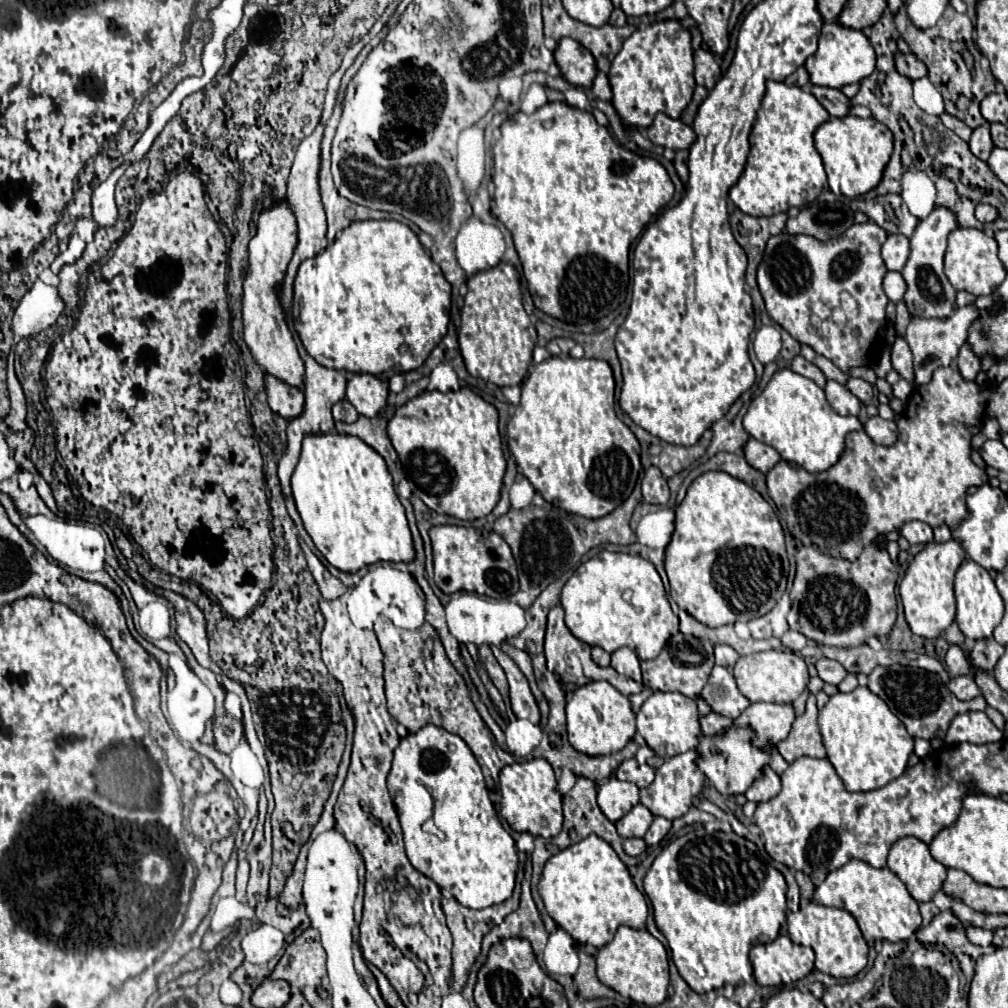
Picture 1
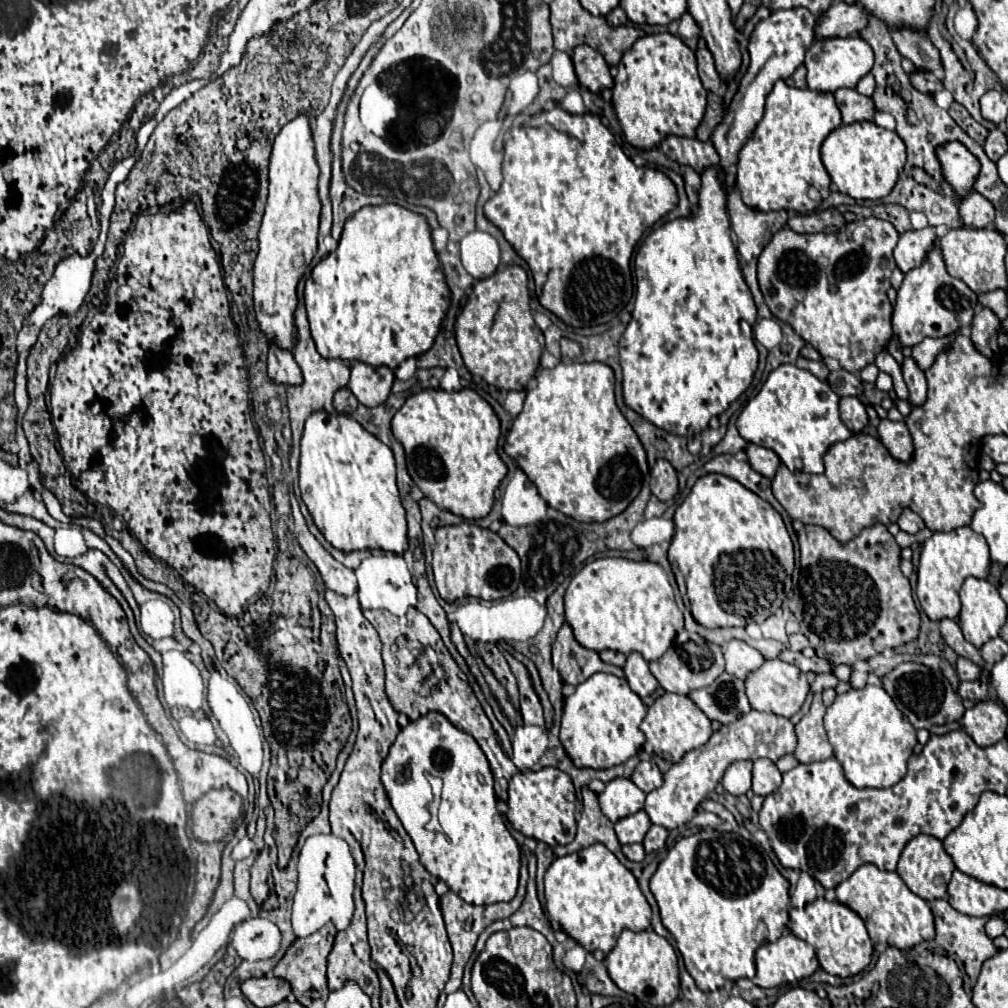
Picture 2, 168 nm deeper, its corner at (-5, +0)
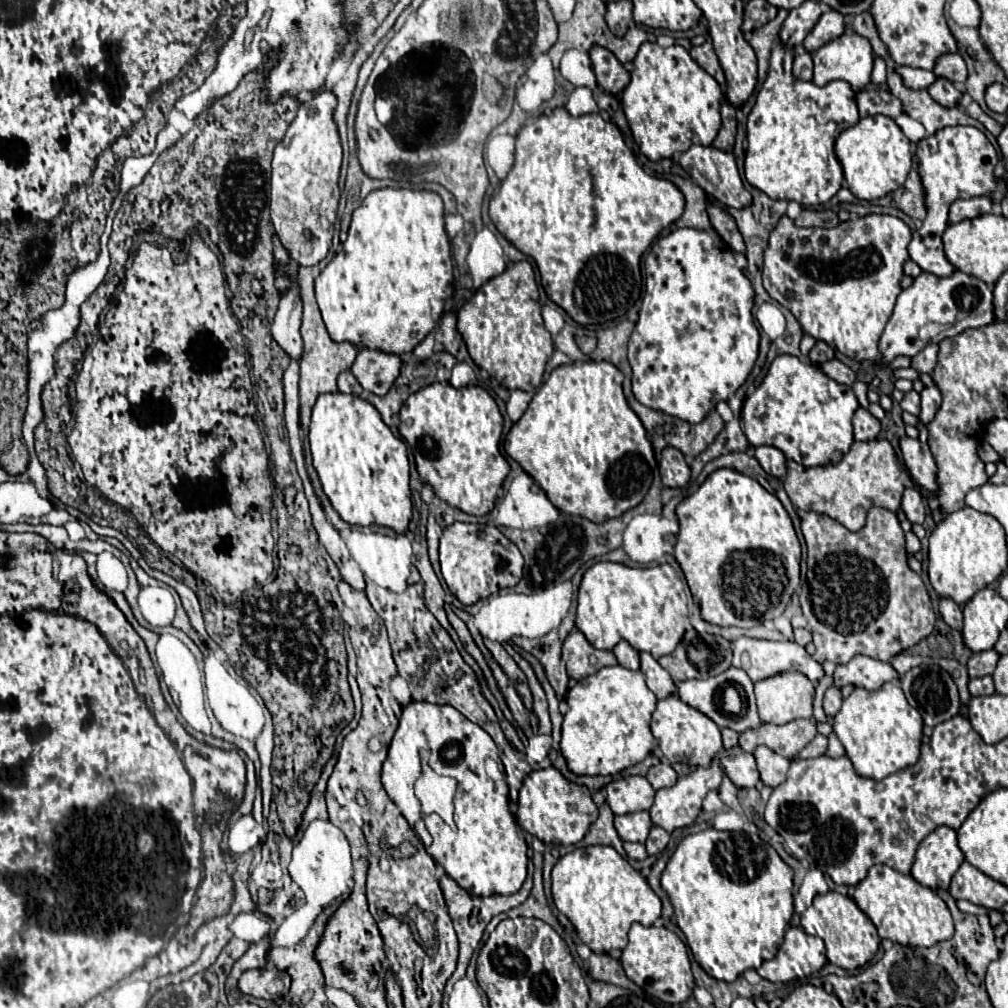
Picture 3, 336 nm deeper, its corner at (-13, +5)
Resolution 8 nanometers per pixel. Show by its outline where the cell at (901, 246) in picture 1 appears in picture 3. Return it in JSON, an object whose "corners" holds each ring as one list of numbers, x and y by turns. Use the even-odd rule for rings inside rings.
{"corners":[[945,127,935,135,917,143,917,169,925,187,925,205,927,217,923,227,913,231,911,243,907,247,909,257,927,273,933,275,951,275,955,267,945,259,943,253,943,233,949,225,949,207,959,197,979,197,993,195,993,203,999,203,1005,195,1005,183,995,181,993,167,997,165,997,151,989,139,975,127]]}

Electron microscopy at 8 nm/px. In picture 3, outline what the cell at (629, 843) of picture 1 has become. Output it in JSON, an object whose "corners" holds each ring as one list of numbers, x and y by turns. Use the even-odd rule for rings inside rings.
{"corners":[[625,843,625,853,631,859,647,859,647,851,643,843]]}

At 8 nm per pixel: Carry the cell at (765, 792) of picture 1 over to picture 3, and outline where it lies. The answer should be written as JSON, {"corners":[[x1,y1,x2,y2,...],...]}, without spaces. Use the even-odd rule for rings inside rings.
{"corners":[[757,747,757,751,753,755,757,759,757,769,761,773,761,781,767,787,775,789,787,779,787,771,789,771,789,763,791,763,789,759,777,755,769,747]]}

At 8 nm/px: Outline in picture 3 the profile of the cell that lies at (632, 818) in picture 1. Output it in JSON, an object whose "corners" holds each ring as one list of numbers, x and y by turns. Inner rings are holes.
{"corners":[[635,811,621,817,615,817,615,829,623,841,639,841,645,843,653,821,647,811]]}

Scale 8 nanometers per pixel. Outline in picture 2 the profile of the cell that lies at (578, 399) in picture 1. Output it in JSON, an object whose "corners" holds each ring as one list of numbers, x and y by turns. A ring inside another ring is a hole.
{"corners":[[559,362,555,368,539,370,535,386,527,392,525,406,515,418,503,446,505,454,519,464,551,508,583,524,605,522,621,514,635,500,649,472,645,450,615,404,613,386,613,370,601,362]]}

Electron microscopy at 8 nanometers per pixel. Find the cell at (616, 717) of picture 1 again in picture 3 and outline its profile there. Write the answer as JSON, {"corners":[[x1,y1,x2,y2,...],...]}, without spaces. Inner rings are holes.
{"corners":[[621,665,603,667,597,673,581,679,567,693,569,711,563,719,563,735,561,735,561,751,569,763,569,769,579,775,613,775,621,769,627,769,639,761,643,761,655,747,657,739,649,729,651,713,655,711,657,697,645,685,645,677,641,671,631,671]]}

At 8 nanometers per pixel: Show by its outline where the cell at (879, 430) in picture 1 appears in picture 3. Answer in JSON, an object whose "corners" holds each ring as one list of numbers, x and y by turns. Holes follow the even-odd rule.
{"corners":[[901,437,899,441,901,453,903,453,903,461,911,473,911,477,925,489,933,491,937,487,935,483,935,459,929,451,929,447,925,447,919,439,913,437]]}

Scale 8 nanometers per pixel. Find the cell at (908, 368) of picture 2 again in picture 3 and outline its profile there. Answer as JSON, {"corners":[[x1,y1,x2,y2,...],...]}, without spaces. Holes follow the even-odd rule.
{"corners":[[925,387,921,391,921,413,919,413,919,419,923,423,929,423,933,419,933,415,937,413,941,405,941,393,937,387]]}

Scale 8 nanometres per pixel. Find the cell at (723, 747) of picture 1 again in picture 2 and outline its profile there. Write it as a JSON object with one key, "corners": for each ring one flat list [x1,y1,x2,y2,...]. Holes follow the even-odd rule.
{"corners":[[733,762,721,780,723,788,733,796,745,794,751,788,751,766,751,762]]}

